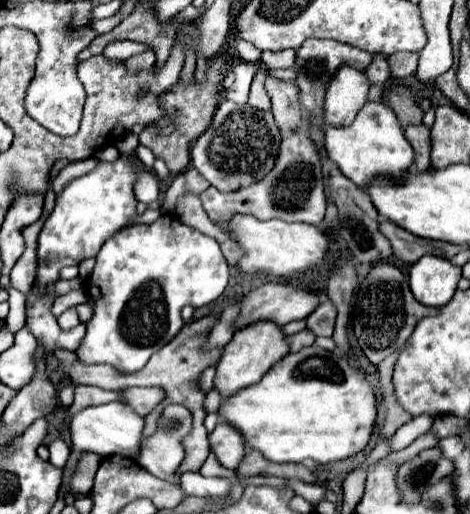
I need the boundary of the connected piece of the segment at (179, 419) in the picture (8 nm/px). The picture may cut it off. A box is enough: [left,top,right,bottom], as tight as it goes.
[139,405,191,483]

